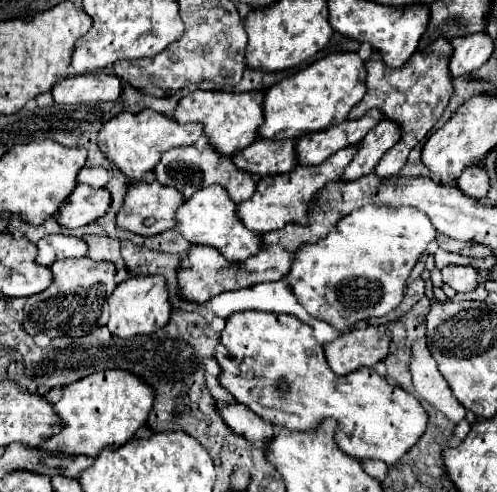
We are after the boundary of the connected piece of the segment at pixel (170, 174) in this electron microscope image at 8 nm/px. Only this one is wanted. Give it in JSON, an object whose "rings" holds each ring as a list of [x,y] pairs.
{"rings":[[[202,135],[202,137],[198,139],[198,143],[194,143],[194,145],[190,145],[190,147],[178,147],[178,149],[166,151],[166,153],[162,155],[158,167],[154,169],[154,173],[156,173],[156,179],[158,179],[162,185],[168,185],[168,187],[178,189],[178,191],[184,195],[184,199],[188,199],[188,197],[190,197],[192,193],[196,193],[198,189],[204,189],[204,187],[216,183],[216,185],[222,185],[222,187],[228,191],[228,195],[230,195],[230,199],[234,199],[234,203],[242,203],[242,201],[250,199],[250,195],[254,195],[254,187],[256,187],[254,177],[248,175],[246,171],[240,171],[240,169],[232,163],[230,157],[218,155],[218,153],[210,147],[206,135]]]}

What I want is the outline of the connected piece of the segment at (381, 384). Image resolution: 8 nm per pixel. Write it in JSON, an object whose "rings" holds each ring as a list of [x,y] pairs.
{"rings":[[[240,311],[226,319],[226,327],[220,333],[220,343],[228,349],[228,355],[216,355],[222,373],[220,383],[234,399],[248,405],[256,415],[274,427],[286,427],[296,431],[316,429],[322,417],[336,419],[336,443],[350,457],[380,459],[386,465],[398,463],[406,451],[418,441],[418,435],[426,429],[426,413],[416,397],[398,385],[390,385],[384,377],[368,367],[362,367],[346,377],[338,377],[326,363],[322,345],[314,339],[312,327],[302,323],[296,315],[268,313],[268,311]]]}

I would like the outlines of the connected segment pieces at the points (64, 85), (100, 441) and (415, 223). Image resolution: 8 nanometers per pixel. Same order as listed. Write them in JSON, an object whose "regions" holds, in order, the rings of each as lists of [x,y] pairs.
{"regions":[[[[84,73],[56,83],[52,87],[52,95],[54,101],[62,105],[118,101],[122,95],[122,83],[110,73]]],[[[102,371],[92,373],[62,389],[62,399],[54,403],[54,411],[60,415],[64,427],[58,435],[46,439],[38,449],[64,455],[88,455],[96,457],[102,449],[116,449],[130,441],[136,429],[146,423],[146,417],[154,403],[154,391],[142,383],[136,375],[126,371]]],[[[366,205],[350,215],[342,217],[334,231],[320,239],[318,243],[302,245],[294,253],[292,269],[288,273],[288,285],[298,299],[298,303],[314,317],[326,321],[336,331],[346,331],[350,325],[358,321],[366,321],[372,317],[384,317],[392,309],[396,309],[404,297],[404,287],[410,271],[414,269],[420,255],[426,251],[428,243],[436,239],[436,229],[432,227],[426,213],[414,207],[376,207]]]]}

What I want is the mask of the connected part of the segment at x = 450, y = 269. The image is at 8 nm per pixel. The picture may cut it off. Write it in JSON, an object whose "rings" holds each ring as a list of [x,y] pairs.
{"rings":[[[448,265],[442,269],[444,283],[454,291],[474,291],[478,287],[478,273],[472,265]]]}

